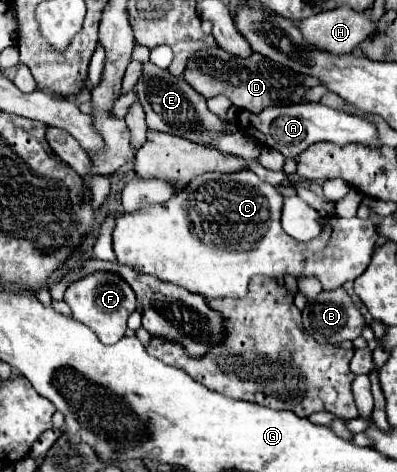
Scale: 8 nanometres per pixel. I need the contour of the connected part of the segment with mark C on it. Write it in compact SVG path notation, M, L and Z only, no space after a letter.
M241 170L237 174L201 174L165 204L145 206L135 214L121 214L113 230L113 250L119 264L133 266L133 270L137 270L139 274L157 276L161 282L177 284L209 300L245 298L253 276L265 276L269 280L281 280L287 274L297 280L313 276L321 282L325 292L331 292L341 288L347 280L359 278L367 270L373 254L373 244L377 240L375 226L369 218L361 220L357 216L333 216L331 224L327 224L317 238L309 242L297 242L281 228L281 206L283 196L279 194L279 190L271 184L261 182L251 170Z

